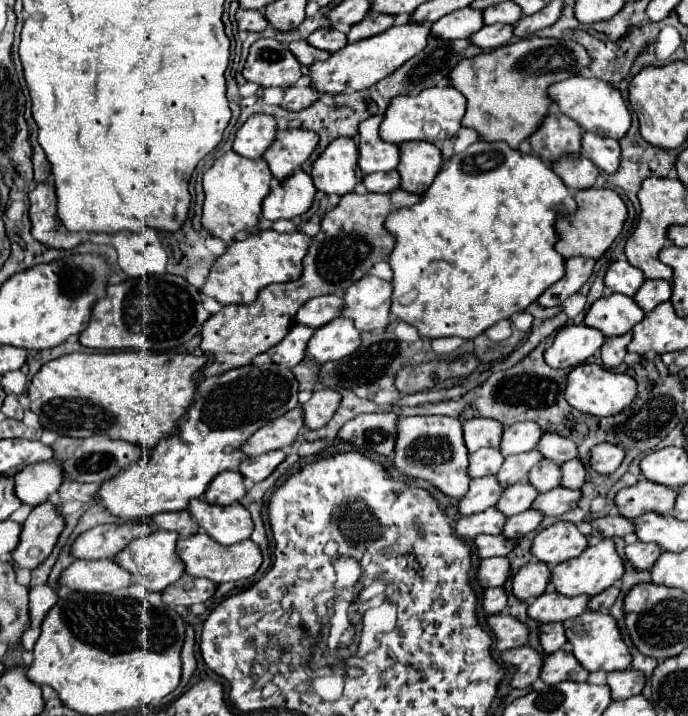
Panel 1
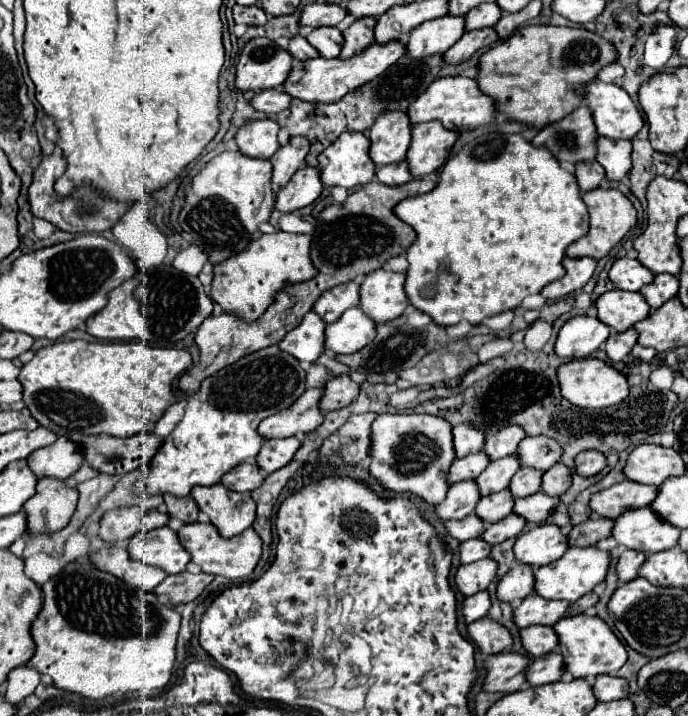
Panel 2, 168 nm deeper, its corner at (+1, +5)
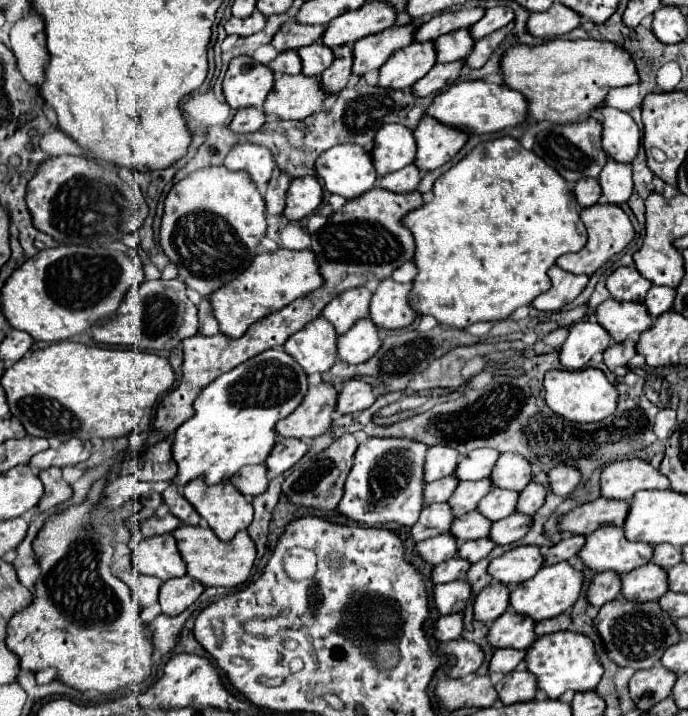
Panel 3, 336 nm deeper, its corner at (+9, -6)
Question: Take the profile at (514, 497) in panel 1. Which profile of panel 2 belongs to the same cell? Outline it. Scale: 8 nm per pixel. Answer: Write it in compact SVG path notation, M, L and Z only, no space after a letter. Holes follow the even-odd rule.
M502 490L498 494L480 498L480 502L476 506L476 514L478 514L478 518L486 520L488 524L494 524L494 522L500 522L502 518L506 518L508 514L512 514L512 508L514 508L514 498L510 496L508 490Z

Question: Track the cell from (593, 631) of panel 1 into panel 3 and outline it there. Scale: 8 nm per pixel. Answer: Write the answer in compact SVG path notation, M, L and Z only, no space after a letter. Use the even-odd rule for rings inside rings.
M556 631L542 635L534 641L526 655L526 667L536 675L538 687L548 693L550 699L558 699L564 691L592 691L604 675L604 667L596 657L596 649L590 637L576 631Z

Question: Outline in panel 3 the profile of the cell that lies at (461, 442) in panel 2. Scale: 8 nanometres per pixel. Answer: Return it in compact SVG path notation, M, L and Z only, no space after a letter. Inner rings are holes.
M434 445L428 449L426 455L426 483L442 479L446 475L452 475L458 467L460 453L446 445Z

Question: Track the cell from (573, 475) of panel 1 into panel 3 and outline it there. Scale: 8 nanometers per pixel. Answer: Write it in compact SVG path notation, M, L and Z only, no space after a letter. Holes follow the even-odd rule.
M536 481L528 483L528 487L520 491L516 511L522 511L526 515L534 515L542 507L542 503L546 501L546 495L548 495L548 489L544 485L540 485Z

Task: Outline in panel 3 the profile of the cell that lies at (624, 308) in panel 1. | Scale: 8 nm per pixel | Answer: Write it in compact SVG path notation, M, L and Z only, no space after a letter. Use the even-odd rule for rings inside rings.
M606 299L596 307L596 321L610 333L612 341L622 343L624 339L646 331L652 325L652 317L648 315L642 303L628 303Z

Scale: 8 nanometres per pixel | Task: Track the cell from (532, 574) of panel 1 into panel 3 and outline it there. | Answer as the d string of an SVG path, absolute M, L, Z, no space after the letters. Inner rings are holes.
M492 581L476 597L474 615L476 615L476 619L490 625L508 609L508 605L510 605L510 587L500 581Z

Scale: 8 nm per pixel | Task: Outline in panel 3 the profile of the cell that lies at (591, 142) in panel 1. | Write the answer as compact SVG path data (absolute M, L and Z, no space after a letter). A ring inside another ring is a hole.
M608 159L600 171L598 183L600 183L602 193L608 197L610 203L614 203L614 205L626 203L628 197L632 195L630 163L618 163L614 159Z

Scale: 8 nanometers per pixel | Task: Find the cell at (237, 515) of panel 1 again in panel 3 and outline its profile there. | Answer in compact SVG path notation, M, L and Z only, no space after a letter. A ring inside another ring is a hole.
M202 479L182 489L188 503L206 519L208 527L218 539L230 541L238 531L248 529L254 509L230 483L218 483L218 487L206 487Z

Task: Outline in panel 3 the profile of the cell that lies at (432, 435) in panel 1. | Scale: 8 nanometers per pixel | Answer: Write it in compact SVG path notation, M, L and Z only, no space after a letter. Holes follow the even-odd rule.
M368 437L358 445L338 511L368 527L400 523L412 527L424 509L424 461L428 445L404 437Z

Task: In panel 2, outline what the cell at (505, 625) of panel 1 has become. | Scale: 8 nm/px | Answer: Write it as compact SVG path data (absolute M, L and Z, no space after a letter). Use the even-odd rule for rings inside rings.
M482 618L482 620L468 624L468 636L476 644L476 648L486 656L488 654L502 654L512 644L510 632L490 618Z

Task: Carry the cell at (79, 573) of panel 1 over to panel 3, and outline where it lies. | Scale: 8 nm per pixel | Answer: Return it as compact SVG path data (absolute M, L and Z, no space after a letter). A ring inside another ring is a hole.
M132 567L122 575L122 579L130 587L132 597L140 603L140 607L146 607L146 605L152 605L158 601L158 589L162 583L158 577L142 575L142 573L134 571L134 567Z

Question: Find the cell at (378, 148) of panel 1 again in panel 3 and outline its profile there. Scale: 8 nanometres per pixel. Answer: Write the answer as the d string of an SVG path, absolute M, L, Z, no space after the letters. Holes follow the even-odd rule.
M388 123L386 127L380 127L374 137L372 149L372 163L380 177L410 165L414 161L414 155L416 143L410 129L398 123Z

